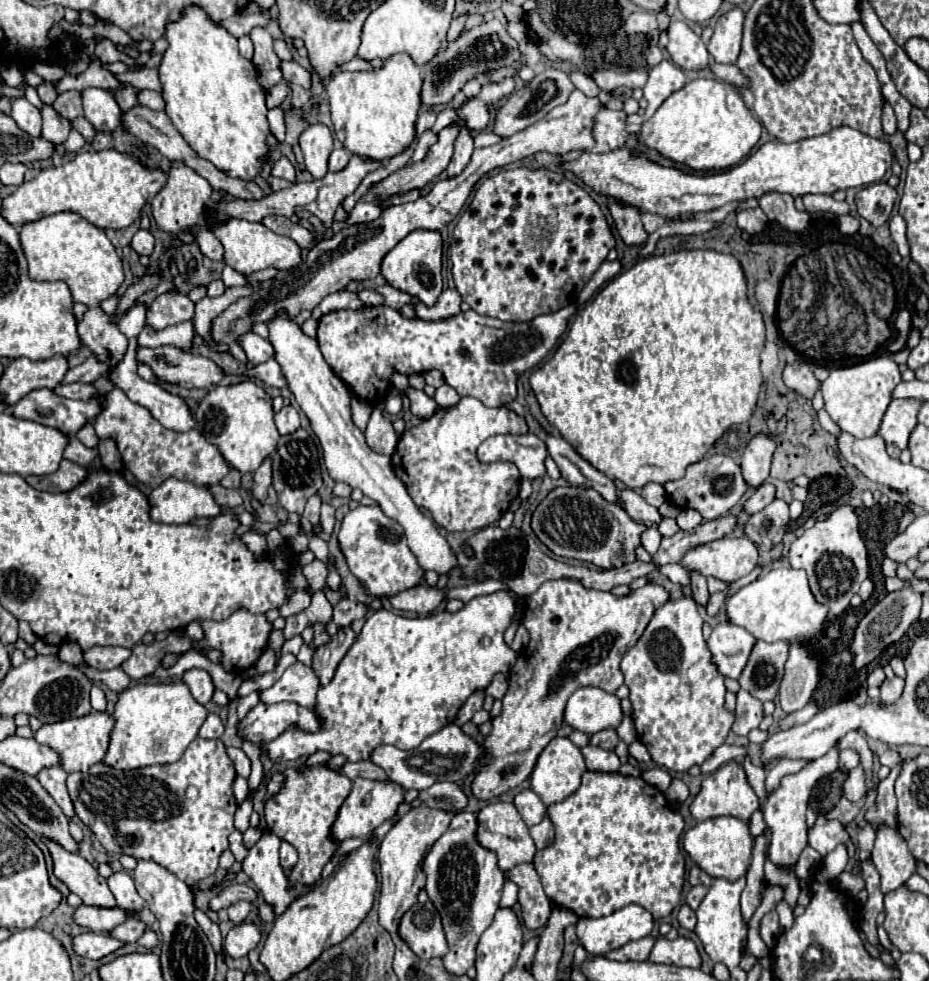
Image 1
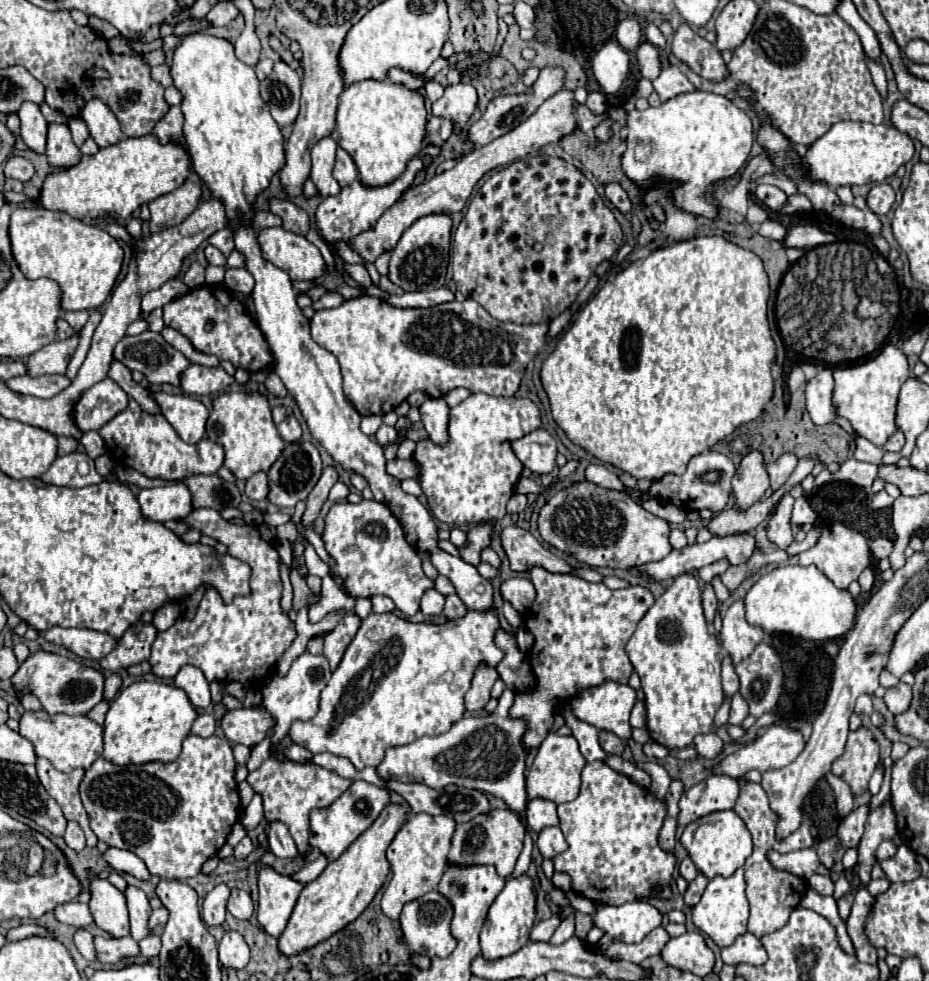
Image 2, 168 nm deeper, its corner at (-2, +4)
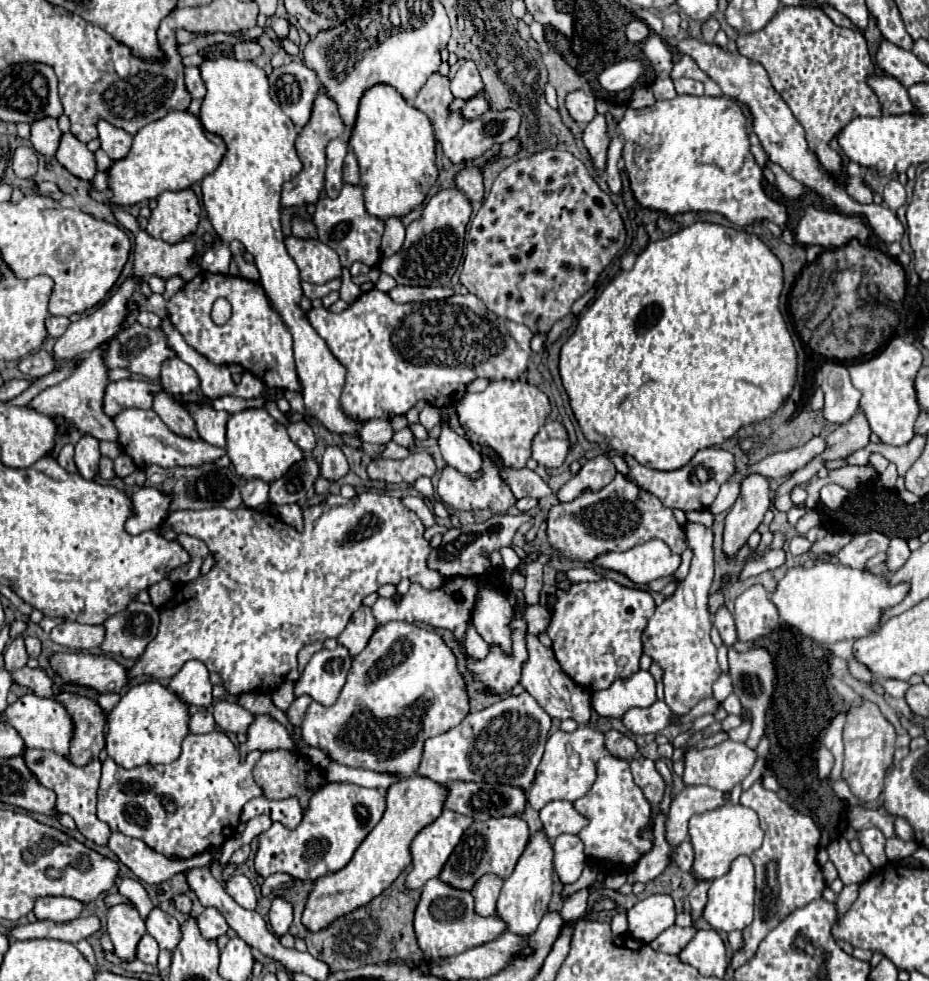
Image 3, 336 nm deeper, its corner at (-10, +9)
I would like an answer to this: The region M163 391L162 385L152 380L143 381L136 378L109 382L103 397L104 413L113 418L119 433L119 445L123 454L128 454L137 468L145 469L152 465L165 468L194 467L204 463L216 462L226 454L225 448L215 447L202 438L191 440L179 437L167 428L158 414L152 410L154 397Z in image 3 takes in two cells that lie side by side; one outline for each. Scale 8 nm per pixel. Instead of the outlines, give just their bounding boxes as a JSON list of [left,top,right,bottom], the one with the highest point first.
[[103,378,162,418],[113,409,226,469]]

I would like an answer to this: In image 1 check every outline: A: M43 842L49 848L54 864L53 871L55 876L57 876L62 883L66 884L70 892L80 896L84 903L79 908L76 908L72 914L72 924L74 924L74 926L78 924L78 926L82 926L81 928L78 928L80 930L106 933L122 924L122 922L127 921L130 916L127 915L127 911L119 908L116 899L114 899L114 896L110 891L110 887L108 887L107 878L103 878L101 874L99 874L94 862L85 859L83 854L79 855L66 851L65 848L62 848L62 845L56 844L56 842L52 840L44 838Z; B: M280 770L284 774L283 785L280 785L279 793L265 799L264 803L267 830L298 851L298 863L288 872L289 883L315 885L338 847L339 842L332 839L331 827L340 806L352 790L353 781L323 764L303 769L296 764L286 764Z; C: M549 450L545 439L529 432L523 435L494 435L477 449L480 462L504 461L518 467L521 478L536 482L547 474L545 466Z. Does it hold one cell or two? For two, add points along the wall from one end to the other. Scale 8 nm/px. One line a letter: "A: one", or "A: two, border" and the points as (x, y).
A: two, border (84, 905), (99, 907), (116, 905)
B: one
C: one

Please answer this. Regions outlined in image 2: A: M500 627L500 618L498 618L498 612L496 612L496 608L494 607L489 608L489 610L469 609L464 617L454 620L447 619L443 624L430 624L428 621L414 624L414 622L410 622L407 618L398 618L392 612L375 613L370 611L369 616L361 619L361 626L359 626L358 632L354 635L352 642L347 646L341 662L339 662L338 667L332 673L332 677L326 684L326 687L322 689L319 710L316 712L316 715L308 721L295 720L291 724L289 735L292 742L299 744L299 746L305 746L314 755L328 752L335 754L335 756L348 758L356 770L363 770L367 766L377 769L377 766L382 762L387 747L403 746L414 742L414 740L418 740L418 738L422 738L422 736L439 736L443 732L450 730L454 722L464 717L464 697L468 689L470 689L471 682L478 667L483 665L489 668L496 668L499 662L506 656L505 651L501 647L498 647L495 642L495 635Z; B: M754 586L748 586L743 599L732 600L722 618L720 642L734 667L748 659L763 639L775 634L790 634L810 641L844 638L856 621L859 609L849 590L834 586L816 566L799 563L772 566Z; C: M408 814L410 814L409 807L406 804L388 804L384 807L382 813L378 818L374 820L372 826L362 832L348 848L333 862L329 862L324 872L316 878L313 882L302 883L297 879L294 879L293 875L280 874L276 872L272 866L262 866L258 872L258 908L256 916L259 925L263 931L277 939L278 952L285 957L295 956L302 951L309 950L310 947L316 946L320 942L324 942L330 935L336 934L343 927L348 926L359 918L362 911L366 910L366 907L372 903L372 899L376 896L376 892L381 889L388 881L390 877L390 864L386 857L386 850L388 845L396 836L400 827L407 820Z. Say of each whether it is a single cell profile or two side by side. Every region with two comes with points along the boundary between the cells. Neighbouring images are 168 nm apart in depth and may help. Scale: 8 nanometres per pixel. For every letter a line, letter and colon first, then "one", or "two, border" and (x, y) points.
A: one
B: two, border (743, 599), (745, 619), (750, 624), (757, 625), (767, 636)
C: two, border (306, 883), (299, 892), (287, 923), (277, 938)

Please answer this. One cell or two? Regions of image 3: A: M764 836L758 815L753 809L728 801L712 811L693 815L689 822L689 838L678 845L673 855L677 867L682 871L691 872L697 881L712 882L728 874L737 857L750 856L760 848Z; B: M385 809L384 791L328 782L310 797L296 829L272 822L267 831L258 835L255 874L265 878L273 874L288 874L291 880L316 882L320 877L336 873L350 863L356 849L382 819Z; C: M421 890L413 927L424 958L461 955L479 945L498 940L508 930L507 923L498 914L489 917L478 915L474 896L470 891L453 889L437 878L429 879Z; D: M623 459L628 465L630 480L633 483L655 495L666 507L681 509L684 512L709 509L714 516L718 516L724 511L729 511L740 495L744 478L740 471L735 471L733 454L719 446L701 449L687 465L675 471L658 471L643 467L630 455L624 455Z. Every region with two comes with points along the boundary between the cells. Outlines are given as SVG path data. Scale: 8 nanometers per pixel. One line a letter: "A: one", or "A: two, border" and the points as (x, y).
A: two, border (689, 838), (694, 853), (691, 871)
B: one
C: one
D: two, border (735, 472), (719, 487), (709, 508)

